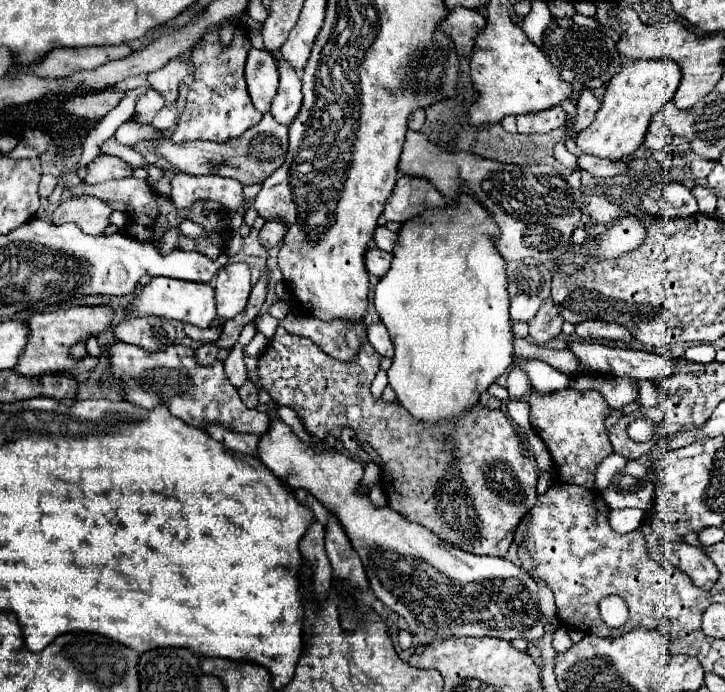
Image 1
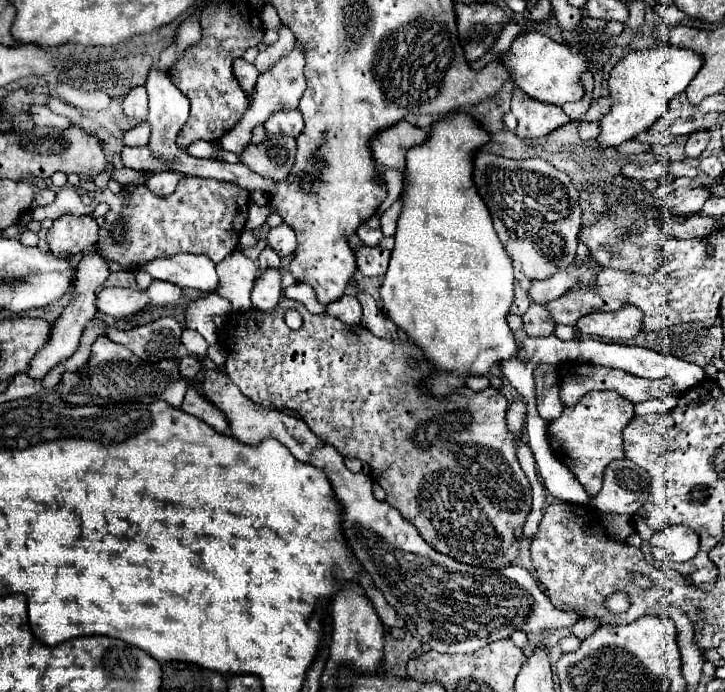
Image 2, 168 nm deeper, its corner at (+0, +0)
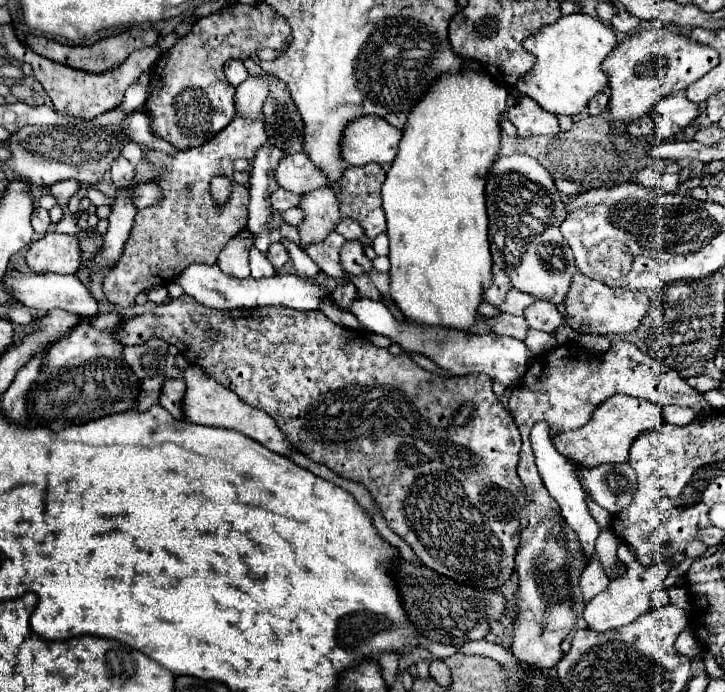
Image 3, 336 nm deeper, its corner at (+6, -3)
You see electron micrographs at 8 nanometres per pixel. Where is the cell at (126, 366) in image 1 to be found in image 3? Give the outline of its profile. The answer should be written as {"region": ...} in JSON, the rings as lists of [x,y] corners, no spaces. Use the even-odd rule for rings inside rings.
{"region":[[[118,310],[98,312],[82,318],[80,324],[64,338],[60,338],[44,356],[40,376],[26,394],[28,426],[42,426],[58,432],[74,424],[132,410],[140,392],[140,378],[128,370],[122,344],[116,338],[114,324],[120,324],[124,314]]]}

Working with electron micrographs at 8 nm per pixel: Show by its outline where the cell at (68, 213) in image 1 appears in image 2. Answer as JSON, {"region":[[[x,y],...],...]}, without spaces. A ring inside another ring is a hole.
{"region":[[[62,215],[48,229],[48,245],[56,255],[82,253],[98,241],[98,223],[90,215]]]}

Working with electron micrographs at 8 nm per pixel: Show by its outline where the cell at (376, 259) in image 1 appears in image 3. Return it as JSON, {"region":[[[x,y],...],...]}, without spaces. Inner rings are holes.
{"region":[[[346,242],[340,250],[340,264],[346,270],[346,274],[350,276],[358,276],[362,272],[370,272],[372,270],[372,262],[366,258],[362,244],[356,242]]]}

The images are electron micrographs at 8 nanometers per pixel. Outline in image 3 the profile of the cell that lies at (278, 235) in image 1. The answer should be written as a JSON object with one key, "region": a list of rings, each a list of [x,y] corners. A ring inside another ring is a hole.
{"region":[[[276,242],[276,244],[270,244],[266,258],[272,262],[274,268],[280,268],[282,264],[288,262],[288,252],[286,252],[286,248],[282,246],[282,242]]]}

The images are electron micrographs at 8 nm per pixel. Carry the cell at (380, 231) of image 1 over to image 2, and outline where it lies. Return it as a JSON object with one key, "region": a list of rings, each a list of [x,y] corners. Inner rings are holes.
{"region":[[[374,215],[374,217],[370,217],[368,221],[364,221],[360,227],[358,227],[358,231],[356,231],[356,235],[366,243],[366,245],[370,245],[370,247],[376,247],[376,245],[380,245],[380,241],[382,241],[382,229],[380,229],[380,219]]]}

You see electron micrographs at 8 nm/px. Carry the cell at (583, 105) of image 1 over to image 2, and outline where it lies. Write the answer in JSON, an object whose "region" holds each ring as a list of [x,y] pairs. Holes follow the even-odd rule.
{"region":[[[600,97],[596,101],[592,101],[590,109],[582,115],[582,121],[598,121],[602,119],[602,115],[606,115],[610,111],[610,99],[608,97]]]}

